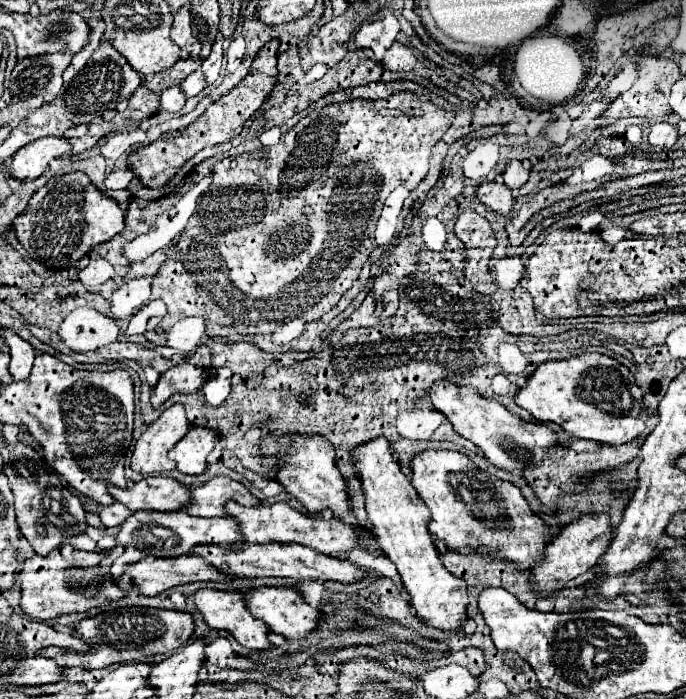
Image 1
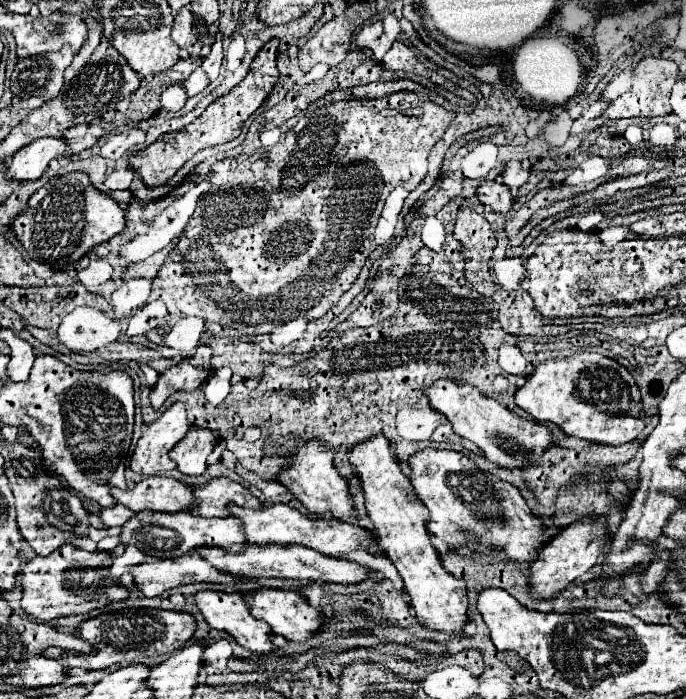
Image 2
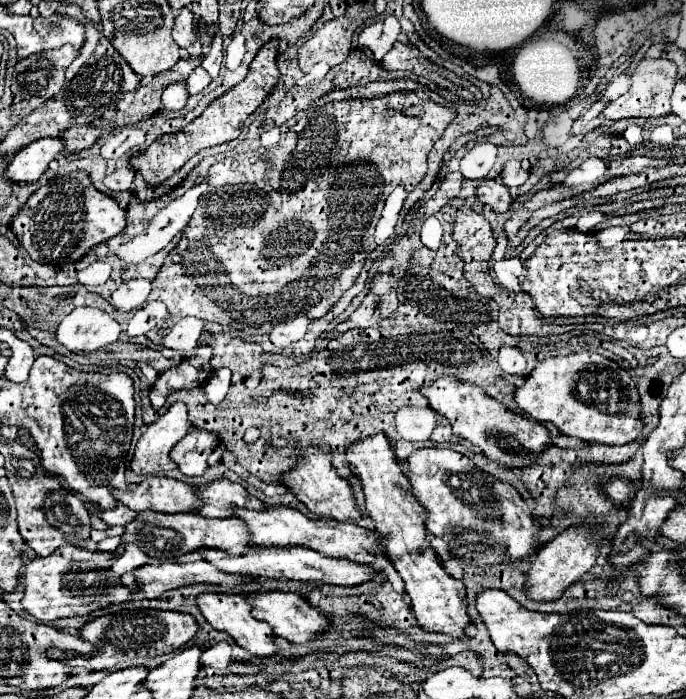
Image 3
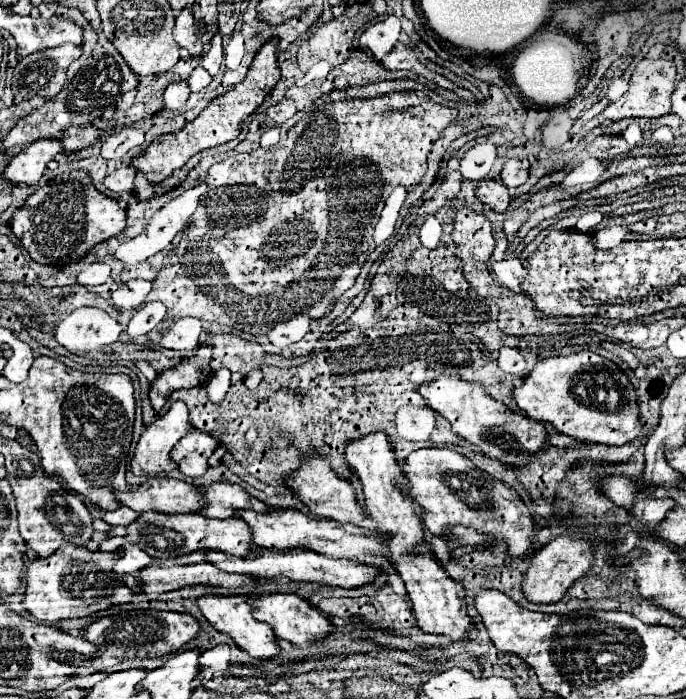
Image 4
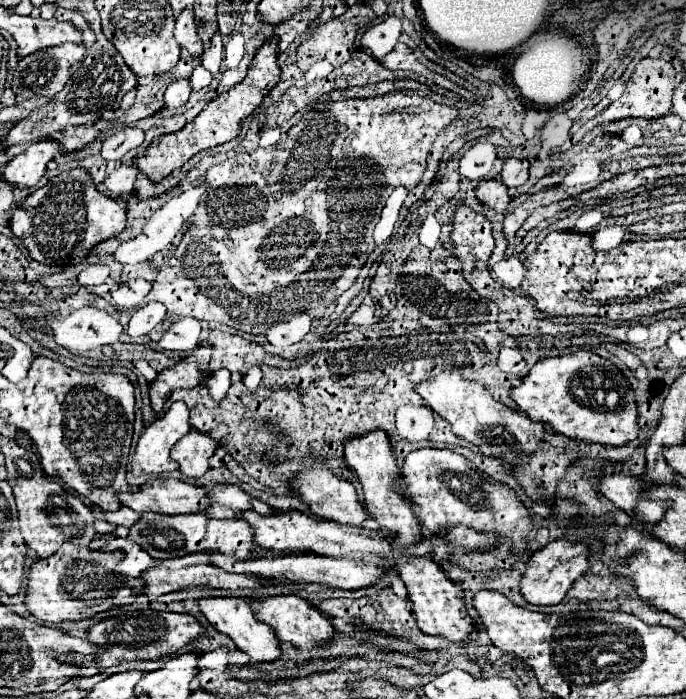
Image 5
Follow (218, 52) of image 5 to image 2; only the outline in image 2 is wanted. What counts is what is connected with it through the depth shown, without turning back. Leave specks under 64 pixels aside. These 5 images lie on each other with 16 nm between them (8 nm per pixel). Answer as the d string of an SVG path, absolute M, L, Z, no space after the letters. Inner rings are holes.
M216 36L216 40L214 40L214 44L210 48L210 54L202 60L202 68L210 76L210 82L214 82L218 78L220 62L222 62L222 38Z

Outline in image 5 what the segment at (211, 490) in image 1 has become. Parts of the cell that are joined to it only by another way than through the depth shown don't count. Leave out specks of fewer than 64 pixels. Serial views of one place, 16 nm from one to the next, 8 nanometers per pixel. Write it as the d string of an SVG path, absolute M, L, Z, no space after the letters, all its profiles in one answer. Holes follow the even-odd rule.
M214 484L212 488L208 488L208 498L212 502L212 508L204 514L214 518L242 518L242 514L248 510L254 510L262 516L276 514L270 504L252 498L250 494L232 484Z

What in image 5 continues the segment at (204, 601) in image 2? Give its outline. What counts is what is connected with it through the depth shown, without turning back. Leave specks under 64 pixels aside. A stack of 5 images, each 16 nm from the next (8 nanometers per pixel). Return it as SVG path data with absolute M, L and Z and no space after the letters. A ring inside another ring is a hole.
M204 598L198 602L202 614L208 618L208 622L222 634L230 636L238 650L246 652L254 662L274 662L282 658L280 652L280 640L276 638L276 632L270 624L260 622L254 616L254 610L248 600L244 598Z

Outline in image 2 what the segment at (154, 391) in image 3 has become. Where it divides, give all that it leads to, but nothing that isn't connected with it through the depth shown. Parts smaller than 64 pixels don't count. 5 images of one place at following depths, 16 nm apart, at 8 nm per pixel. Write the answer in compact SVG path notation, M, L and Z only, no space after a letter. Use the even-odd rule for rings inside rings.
M180 362L178 366L166 370L164 374L160 374L158 382L154 384L152 392L150 392L150 402L152 402L152 408L158 410L164 400L178 392L178 390L194 390L194 388L200 388L204 384L204 380L210 376L208 370L204 368L196 368L192 366L190 362Z

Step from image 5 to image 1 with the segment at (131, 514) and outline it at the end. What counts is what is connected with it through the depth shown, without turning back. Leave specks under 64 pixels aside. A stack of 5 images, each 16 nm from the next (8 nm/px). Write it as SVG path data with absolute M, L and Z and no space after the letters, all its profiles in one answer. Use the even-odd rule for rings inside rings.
M114 502L114 504L110 504L110 506L100 506L98 514L100 514L102 524L110 528L110 526L120 526L120 524L132 514L132 510L128 510L128 508L126 508L124 504L120 504L120 502Z

